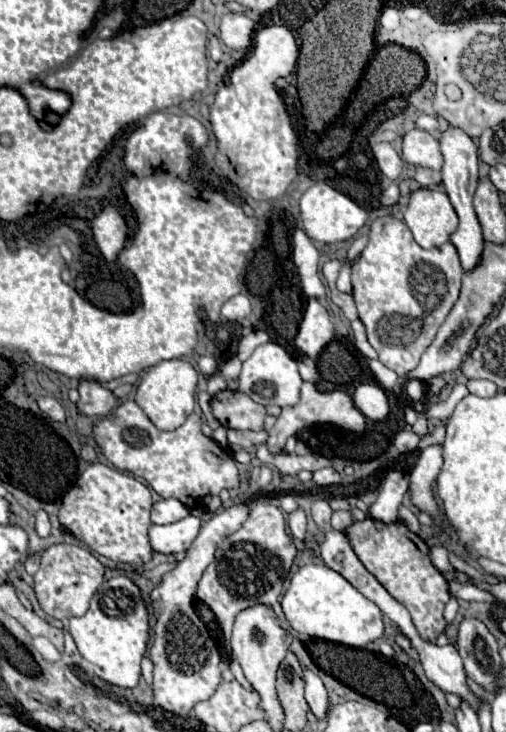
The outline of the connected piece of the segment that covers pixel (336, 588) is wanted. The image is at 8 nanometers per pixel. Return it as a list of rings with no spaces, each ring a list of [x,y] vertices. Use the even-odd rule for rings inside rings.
[[[325,564],[301,566],[281,598],[281,608],[293,630],[313,638],[361,648],[383,636],[381,610],[359,590],[355,590],[339,572],[327,568]]]

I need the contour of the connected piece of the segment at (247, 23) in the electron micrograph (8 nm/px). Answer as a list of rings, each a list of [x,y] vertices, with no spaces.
[[[231,12],[231,14],[225,14],[221,18],[219,38],[231,50],[247,50],[247,48],[251,48],[253,32],[255,32],[255,22],[245,14]]]

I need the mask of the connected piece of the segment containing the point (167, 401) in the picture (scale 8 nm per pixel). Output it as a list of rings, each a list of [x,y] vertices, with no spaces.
[[[167,360],[149,368],[139,380],[135,402],[159,430],[175,430],[195,408],[197,370],[187,360]]]

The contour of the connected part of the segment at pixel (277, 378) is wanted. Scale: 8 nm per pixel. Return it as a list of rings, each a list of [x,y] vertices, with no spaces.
[[[275,342],[261,344],[245,362],[243,370],[239,374],[239,392],[249,394],[255,402],[261,402],[263,406],[267,404],[277,404],[277,406],[291,406],[299,402],[299,388],[303,380],[297,370],[297,362],[285,352]]]

